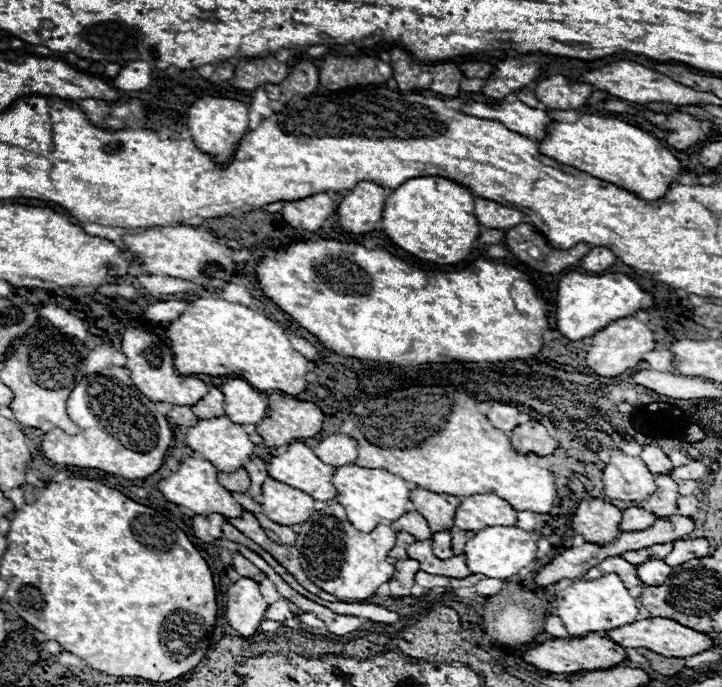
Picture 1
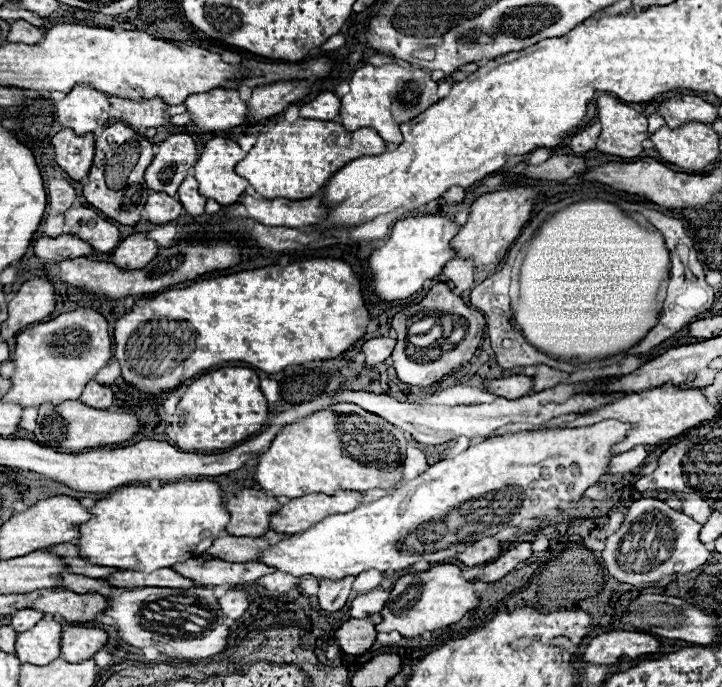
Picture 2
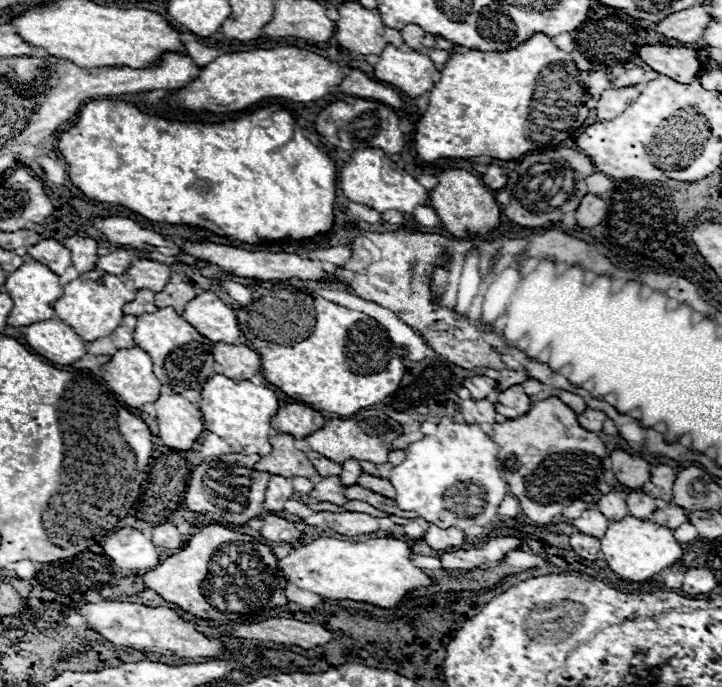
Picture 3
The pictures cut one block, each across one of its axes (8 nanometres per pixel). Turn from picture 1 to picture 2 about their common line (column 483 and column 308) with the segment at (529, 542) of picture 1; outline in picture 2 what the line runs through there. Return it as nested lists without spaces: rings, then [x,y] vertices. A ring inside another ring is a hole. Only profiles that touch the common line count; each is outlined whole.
[[[604,420],[592,426],[520,430],[506,432],[502,436],[488,436],[454,458],[432,464],[424,474],[402,484],[400,488],[394,488],[388,496],[370,504],[360,504],[352,512],[328,516],[312,528],[270,546],[256,562],[264,562],[296,578],[310,574],[328,580],[358,576],[360,572],[372,568],[380,572],[396,572],[420,560],[456,562],[454,556],[464,552],[464,548],[472,542],[494,536],[506,526],[520,526],[524,518],[542,518],[568,502],[578,502],[590,486],[602,480],[610,460],[614,458],[612,446],[622,442],[630,428],[632,424],[628,422],[622,424],[618,420]]]

